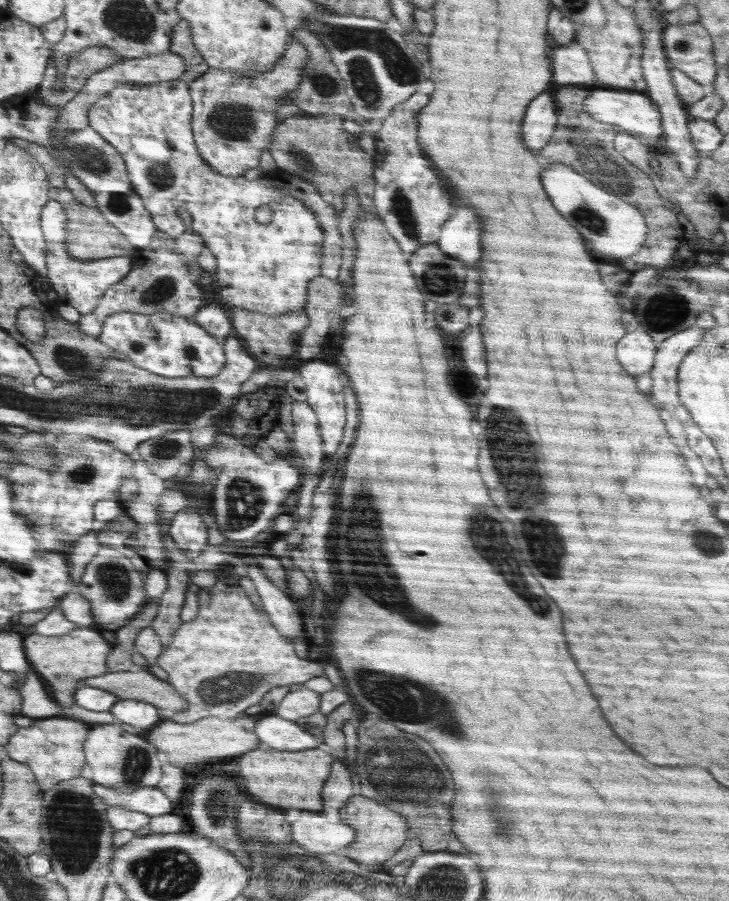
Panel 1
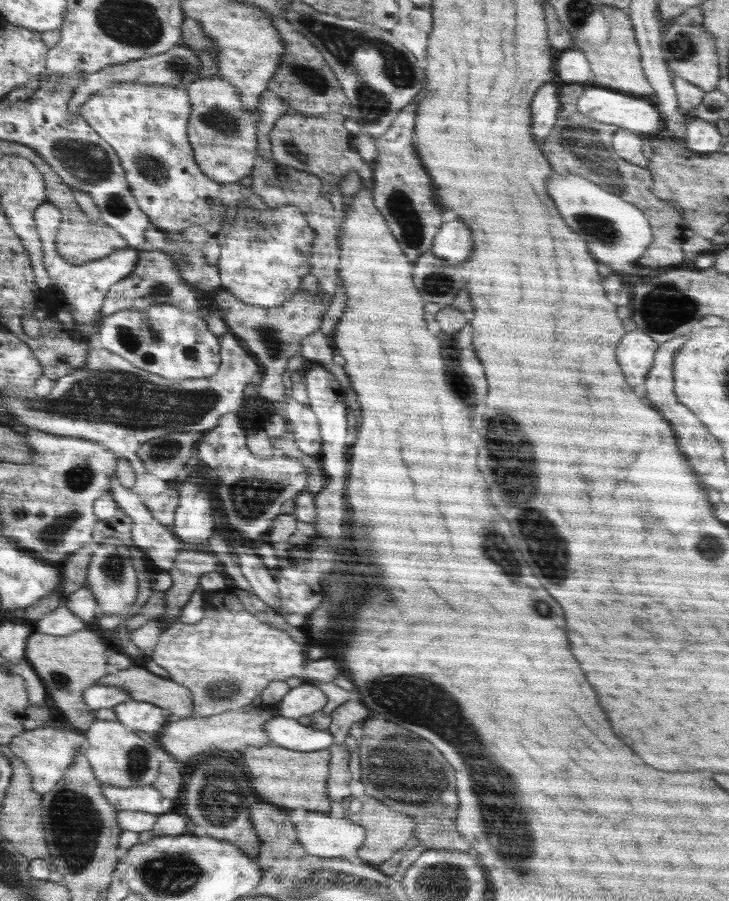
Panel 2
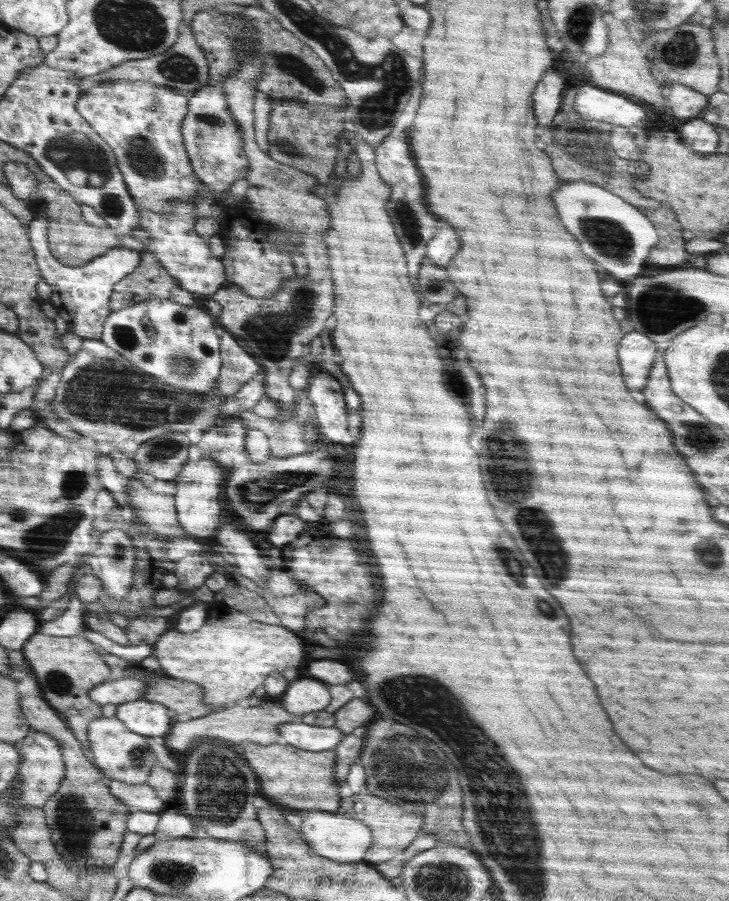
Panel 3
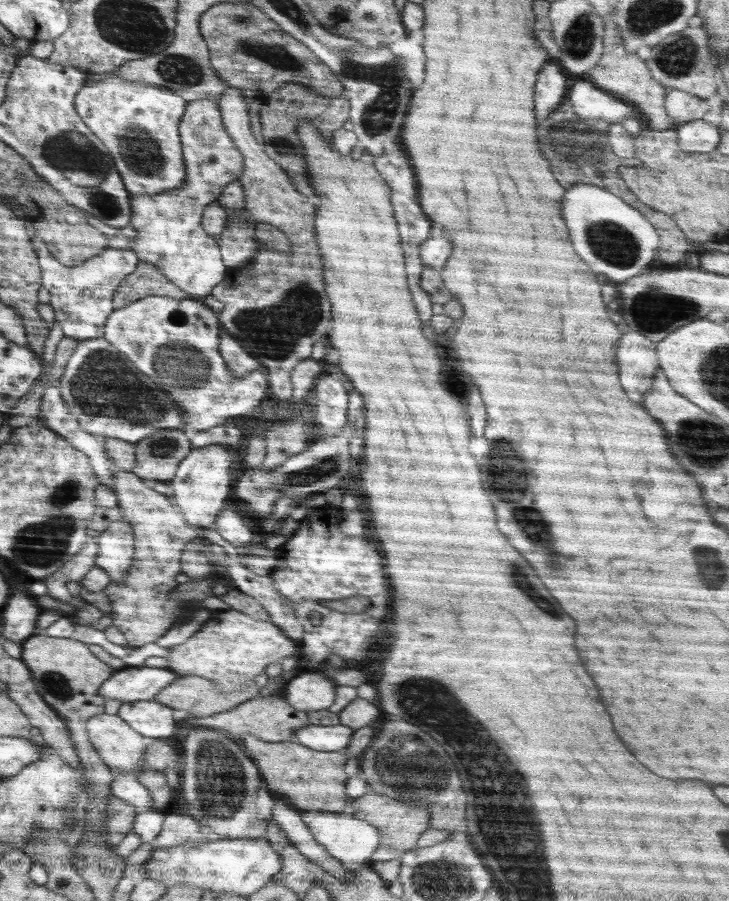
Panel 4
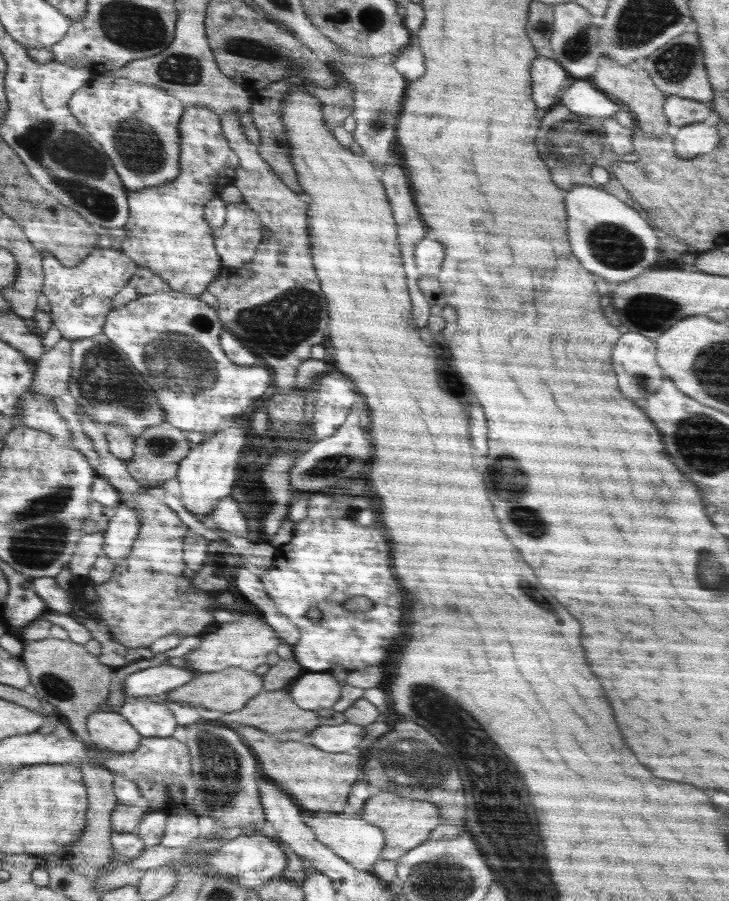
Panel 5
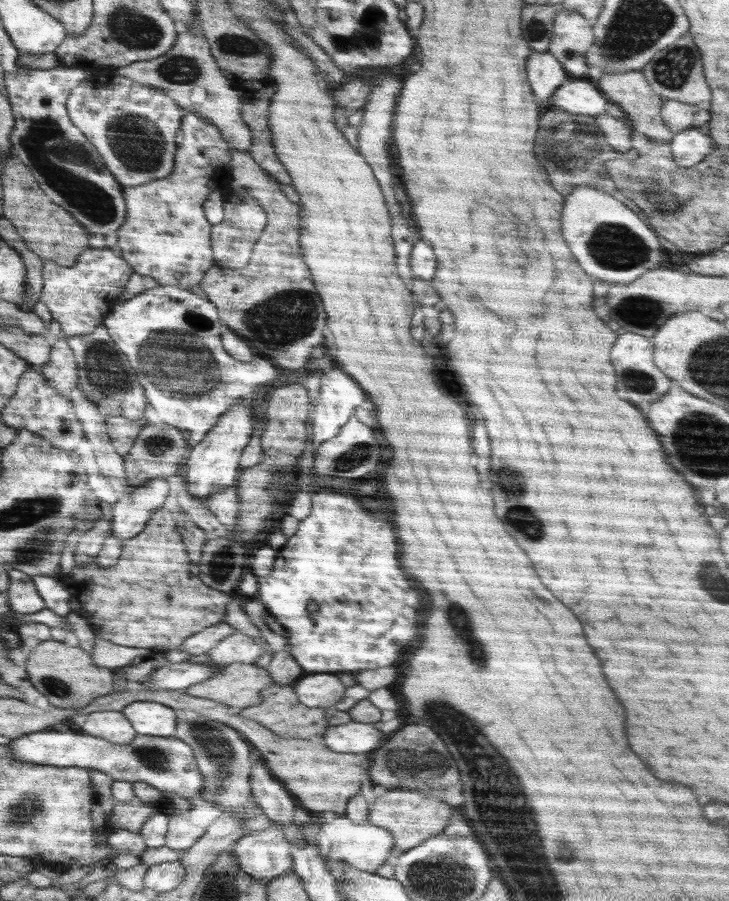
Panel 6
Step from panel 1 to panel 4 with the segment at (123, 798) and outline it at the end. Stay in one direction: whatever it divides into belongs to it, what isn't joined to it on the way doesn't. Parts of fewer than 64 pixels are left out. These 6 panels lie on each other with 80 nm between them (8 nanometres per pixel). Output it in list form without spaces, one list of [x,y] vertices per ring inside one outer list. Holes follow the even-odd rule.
[[[127,774],[115,777],[110,785],[111,794],[131,804],[137,812],[150,811],[153,806],[148,788],[137,781],[137,777]]]

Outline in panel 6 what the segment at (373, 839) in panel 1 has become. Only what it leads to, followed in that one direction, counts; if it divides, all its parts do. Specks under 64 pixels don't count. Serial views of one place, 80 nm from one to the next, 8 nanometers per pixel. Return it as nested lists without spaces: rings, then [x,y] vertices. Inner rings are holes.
[[[398,788],[398,790],[388,790],[386,794],[374,800],[374,804],[370,806],[368,822],[385,828],[393,836],[394,846],[389,856],[395,861],[402,853],[422,844],[431,836],[440,834],[449,825],[452,812],[456,810],[450,808],[446,802],[426,798],[423,794],[416,794],[414,790]]]

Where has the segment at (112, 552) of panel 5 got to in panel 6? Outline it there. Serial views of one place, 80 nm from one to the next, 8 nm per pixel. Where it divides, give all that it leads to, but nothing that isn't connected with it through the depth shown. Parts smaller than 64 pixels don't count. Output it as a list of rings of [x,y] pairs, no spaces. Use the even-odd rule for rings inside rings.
[[[164,478],[153,479],[142,487],[131,489],[128,496],[114,504],[112,534],[124,542],[142,532],[152,512],[163,508],[169,491],[169,484]]]

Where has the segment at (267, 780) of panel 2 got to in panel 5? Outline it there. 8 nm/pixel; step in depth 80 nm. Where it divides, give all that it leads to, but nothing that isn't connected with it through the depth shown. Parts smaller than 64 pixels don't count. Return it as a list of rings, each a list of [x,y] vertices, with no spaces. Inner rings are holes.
[[[236,725],[234,729],[244,743],[248,744],[248,748],[252,748],[264,774],[274,782],[278,782],[278,786],[282,786],[288,795],[294,796],[303,811],[320,812],[320,814],[326,810],[342,812],[346,806],[348,790],[354,782],[362,778],[361,756],[358,753],[324,752],[291,737],[279,742],[274,735],[258,730],[255,726]]]

